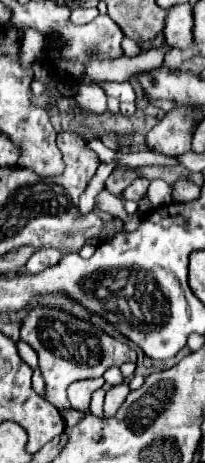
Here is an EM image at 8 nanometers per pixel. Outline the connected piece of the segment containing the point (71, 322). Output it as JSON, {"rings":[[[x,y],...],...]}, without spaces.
{"rings":[[[52,306],[30,308],[22,320],[20,338],[36,350],[38,366],[46,382],[46,396],[56,408],[70,408],[70,402],[66,398],[66,388],[72,382],[98,378],[112,366],[122,366],[124,362],[136,362],[136,352],[128,344],[114,340],[102,328],[62,308],[52,308]]]}

